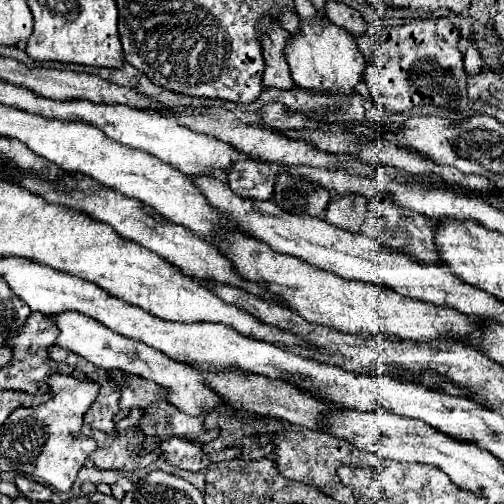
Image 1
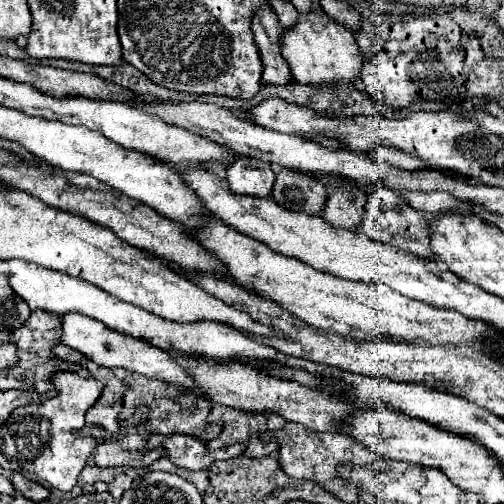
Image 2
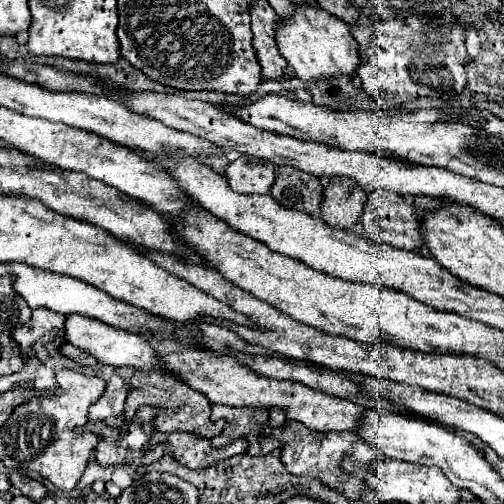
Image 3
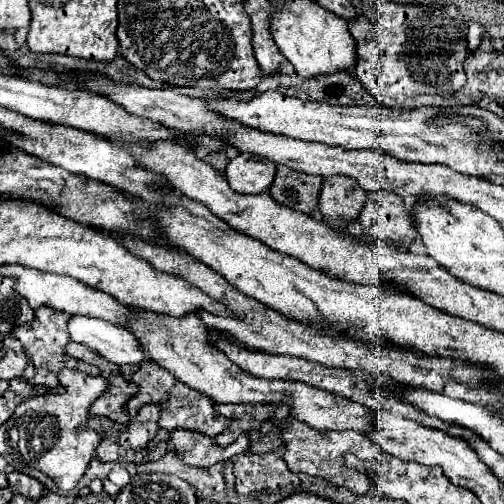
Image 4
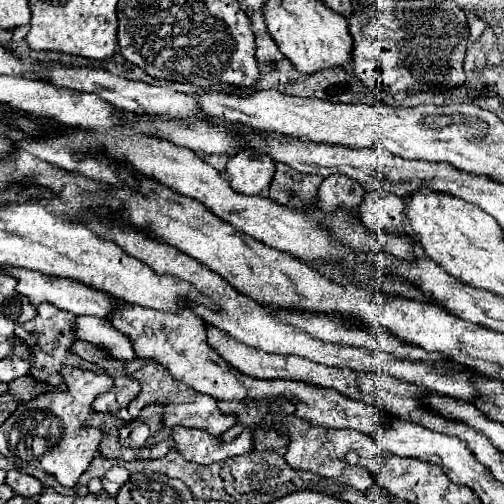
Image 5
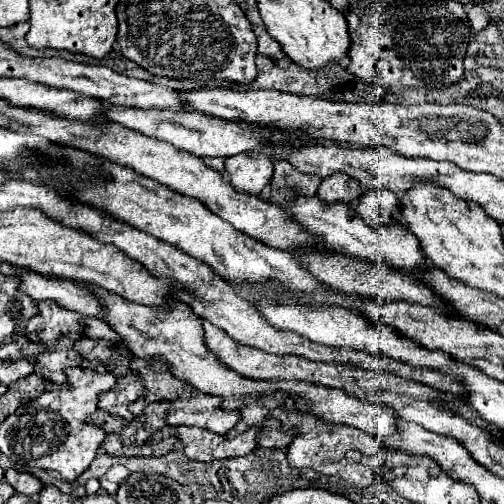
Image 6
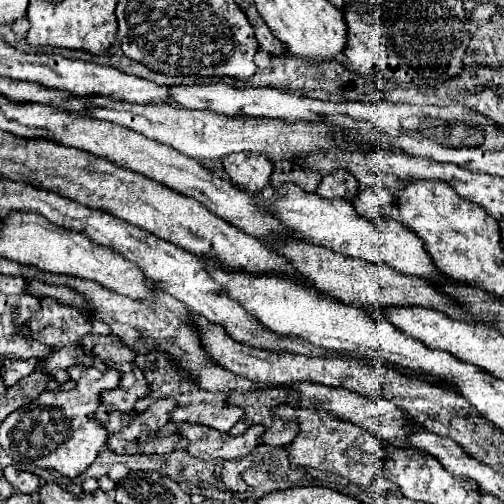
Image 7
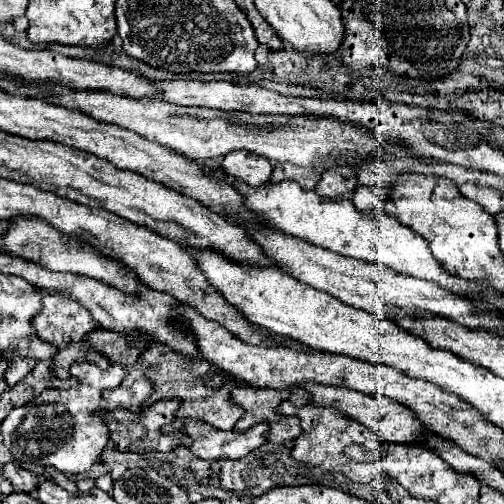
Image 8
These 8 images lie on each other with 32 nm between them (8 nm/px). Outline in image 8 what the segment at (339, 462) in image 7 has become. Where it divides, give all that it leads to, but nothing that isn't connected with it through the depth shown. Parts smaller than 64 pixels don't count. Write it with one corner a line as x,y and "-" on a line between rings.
282,402
276,408
276,412
282,416
298,416
300,418
302,434
292,444
292,458
294,460
328,470
328,472
344,474
348,480
360,482
360,484
368,484
372,478
378,476
380,468
376,462
356,462
344,454
344,448
350,444
364,446
368,452
376,452
380,448
378,436
372,436
372,432
368,432
368,428
360,428
360,424
356,424
354,420
344,420
342,416
336,416
336,412
328,412
328,408
312,408
312,406
296,408
290,402

